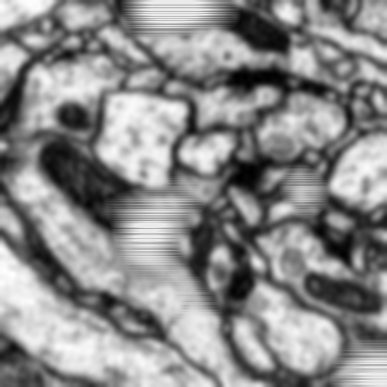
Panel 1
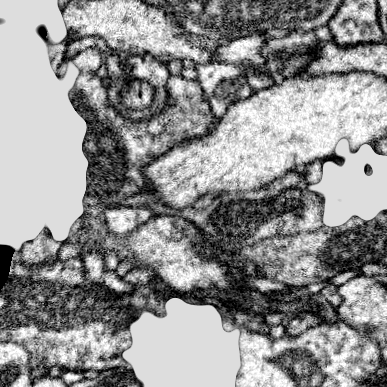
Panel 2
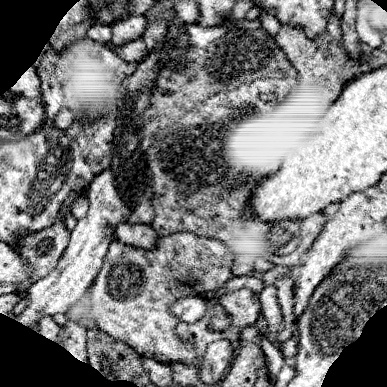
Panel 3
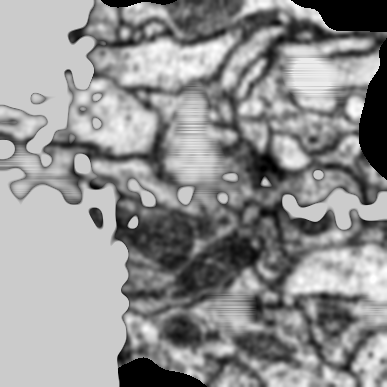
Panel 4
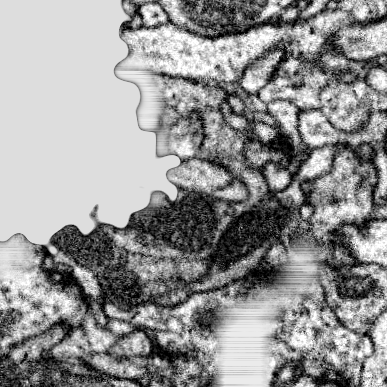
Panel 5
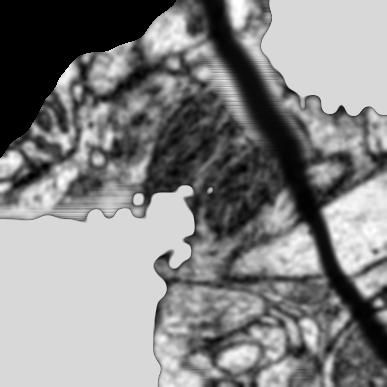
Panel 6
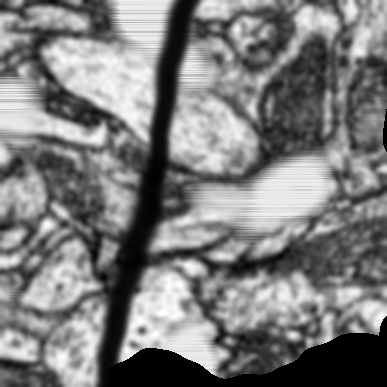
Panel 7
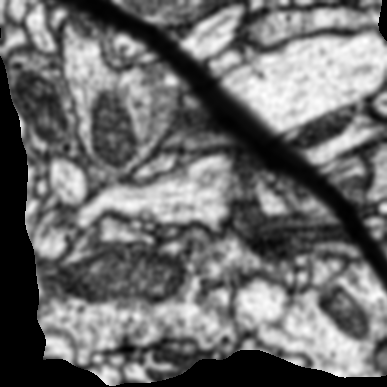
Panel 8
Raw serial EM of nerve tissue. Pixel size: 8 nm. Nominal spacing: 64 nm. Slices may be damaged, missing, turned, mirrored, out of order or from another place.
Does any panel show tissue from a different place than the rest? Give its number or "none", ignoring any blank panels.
1

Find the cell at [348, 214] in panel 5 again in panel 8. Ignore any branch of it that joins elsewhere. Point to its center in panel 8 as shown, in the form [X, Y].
[115, 120]

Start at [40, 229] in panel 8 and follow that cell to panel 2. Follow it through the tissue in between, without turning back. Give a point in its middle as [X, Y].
[38, 248]

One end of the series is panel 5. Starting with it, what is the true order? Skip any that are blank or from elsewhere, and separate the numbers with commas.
5, 4, 3, 6, 8, 2, 7

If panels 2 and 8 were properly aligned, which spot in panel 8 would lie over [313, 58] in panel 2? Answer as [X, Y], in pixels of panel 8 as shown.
[281, 28]

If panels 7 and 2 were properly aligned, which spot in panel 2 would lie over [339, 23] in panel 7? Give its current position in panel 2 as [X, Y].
[59, 67]

